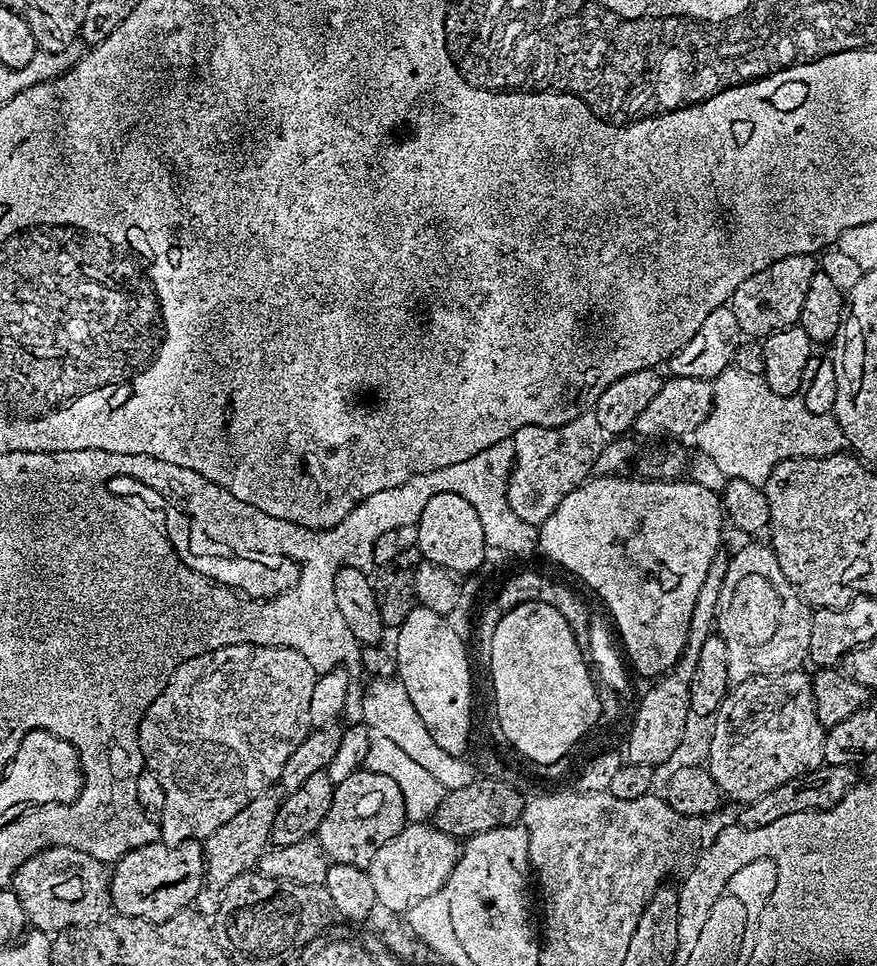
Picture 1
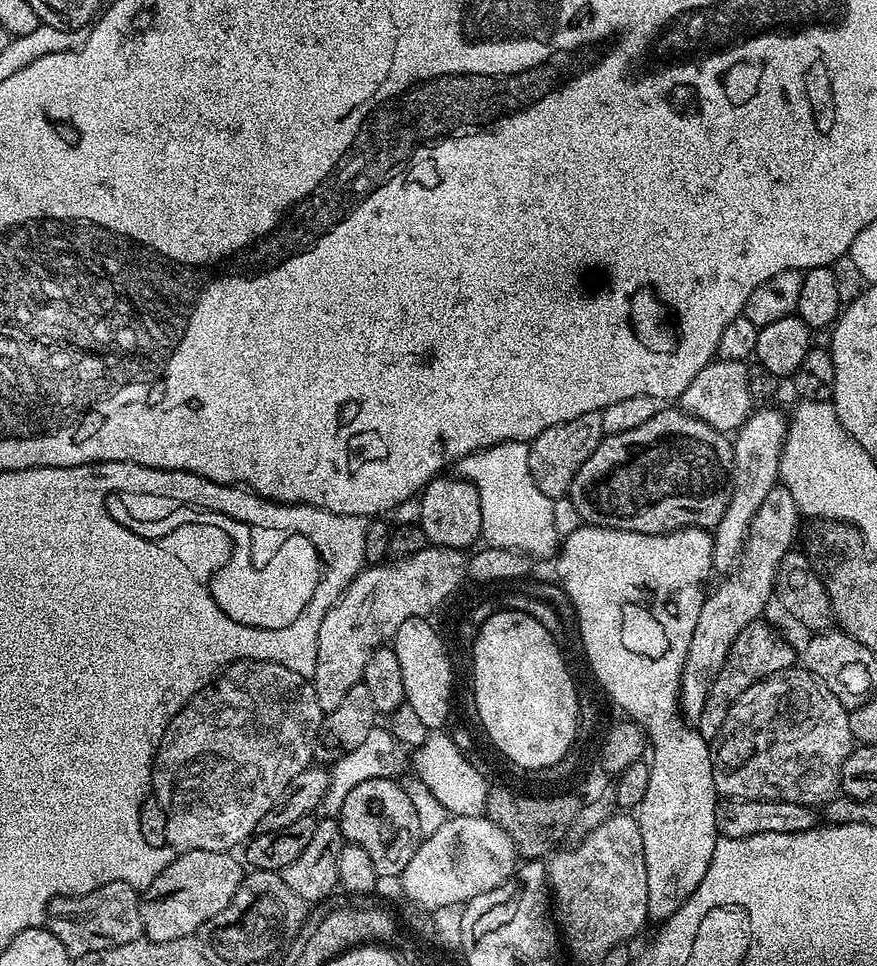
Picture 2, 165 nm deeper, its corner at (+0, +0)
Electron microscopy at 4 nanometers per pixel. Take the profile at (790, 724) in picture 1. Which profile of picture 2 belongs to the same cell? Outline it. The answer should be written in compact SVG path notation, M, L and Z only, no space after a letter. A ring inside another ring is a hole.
M793 666L778 674L770 674L765 680L754 682L750 690L746 690L732 705L726 714L726 722L722 722L722 730L717 734L712 748L712 773L714 786L721 797L738 799L784 800L786 802L823 806L837 795L840 788L840 771L846 758L852 753L854 739L850 730L849 709L814 674L810 674L803 666Z

